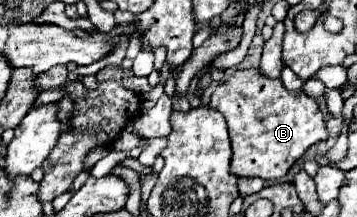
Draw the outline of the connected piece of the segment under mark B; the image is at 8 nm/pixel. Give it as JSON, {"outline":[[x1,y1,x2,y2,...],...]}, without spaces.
{"outline":[[257,69,237,71,227,81,219,83,209,105,223,113,227,121,233,147,231,173,237,177,277,181,287,175,311,145,327,141,329,137,315,99,307,97,303,91,285,91,281,79,267,79]]}

